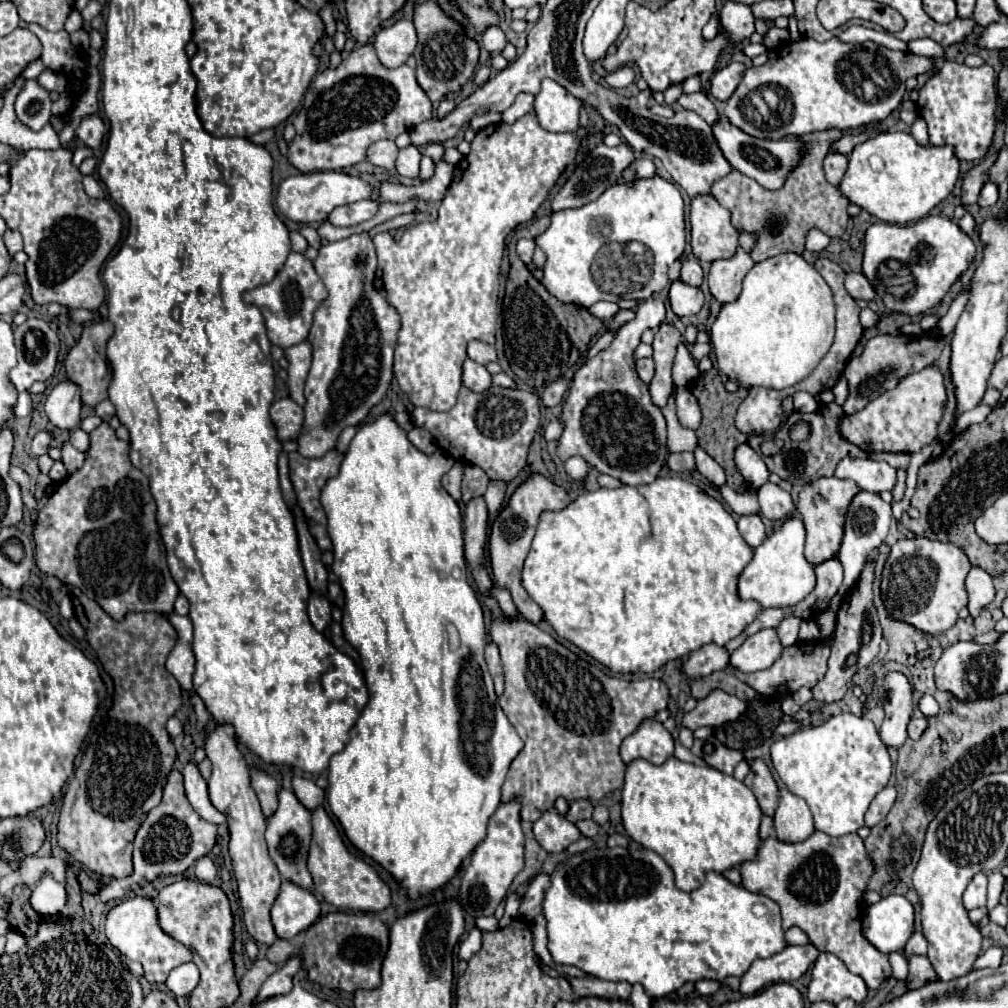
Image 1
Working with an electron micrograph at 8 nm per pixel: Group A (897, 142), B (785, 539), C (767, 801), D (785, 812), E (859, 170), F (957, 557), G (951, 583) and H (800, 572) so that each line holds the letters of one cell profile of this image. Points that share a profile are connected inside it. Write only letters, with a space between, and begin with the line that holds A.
A E
B H
C
D
F G

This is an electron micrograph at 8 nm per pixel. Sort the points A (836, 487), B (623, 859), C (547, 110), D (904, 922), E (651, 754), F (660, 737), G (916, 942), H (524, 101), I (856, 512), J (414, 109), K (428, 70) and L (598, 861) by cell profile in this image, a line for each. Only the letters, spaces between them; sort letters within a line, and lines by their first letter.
A
B L
C
D
E F
G
H
I
J
K

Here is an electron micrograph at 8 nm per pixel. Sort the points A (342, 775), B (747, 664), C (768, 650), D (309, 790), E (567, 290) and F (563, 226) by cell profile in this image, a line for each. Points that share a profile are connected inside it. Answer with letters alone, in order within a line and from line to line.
A
B C
D
E F

